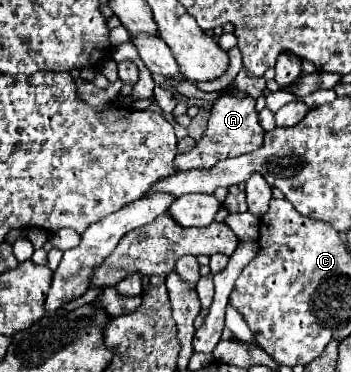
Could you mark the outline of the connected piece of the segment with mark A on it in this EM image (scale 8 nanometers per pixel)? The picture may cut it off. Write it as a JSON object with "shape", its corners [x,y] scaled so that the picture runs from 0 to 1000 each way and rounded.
{"shape":[[[624,250],[618,272],[607,277],[601,315],[590,352],[578,368],[561,379],[561,395],[544,411],[504,417],[493,444],[504,460],[538,460],[538,454],[601,454],[618,433],[647,427],[647,422],[681,422],[692,411],[726,406],[749,384],[749,347],[738,336],[732,304],[726,304],[726,266],[715,255],[681,266],[664,250]]]}

